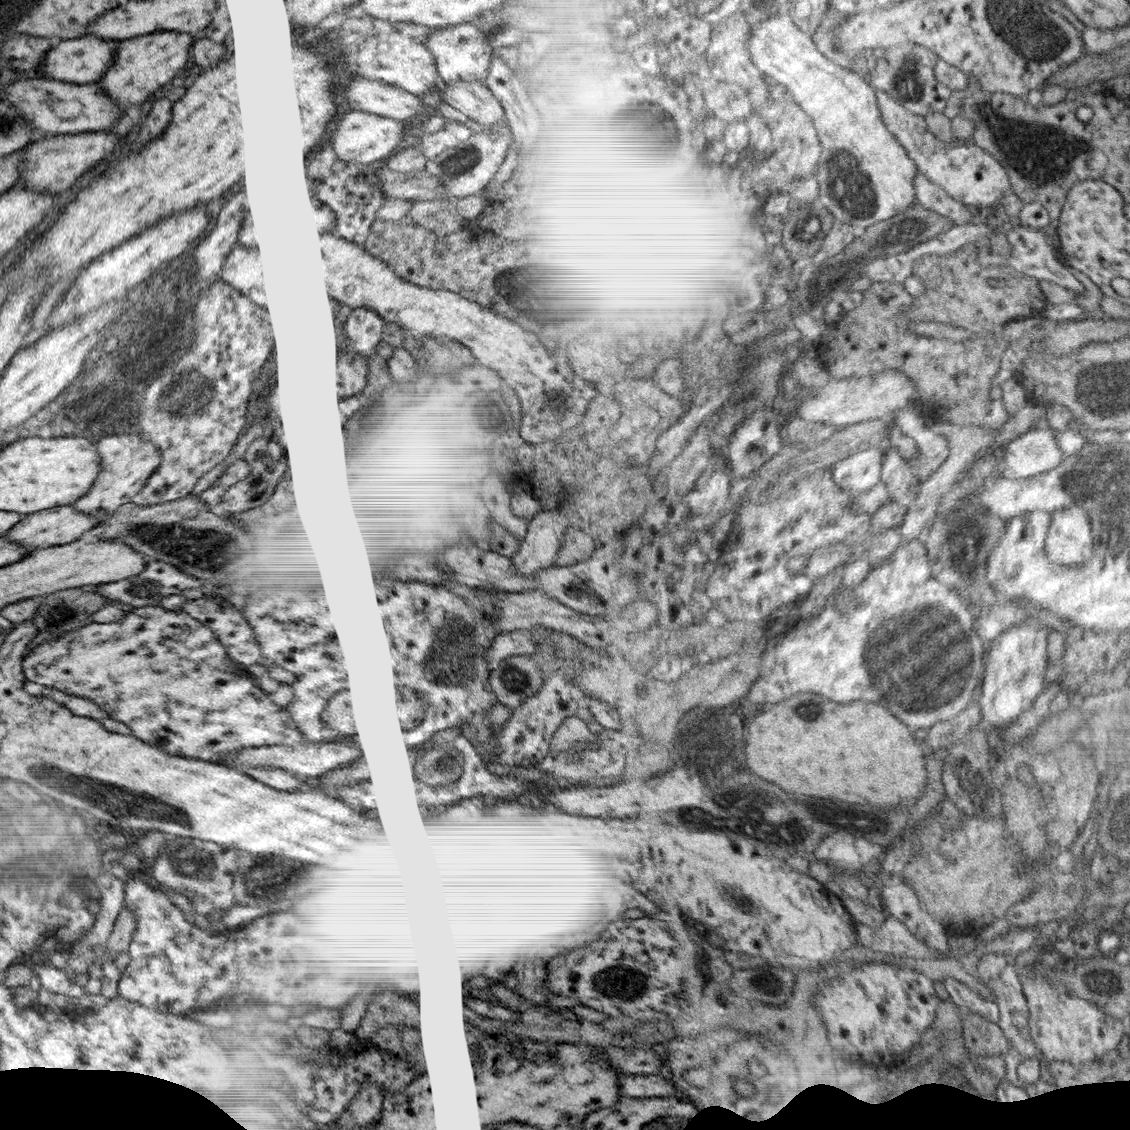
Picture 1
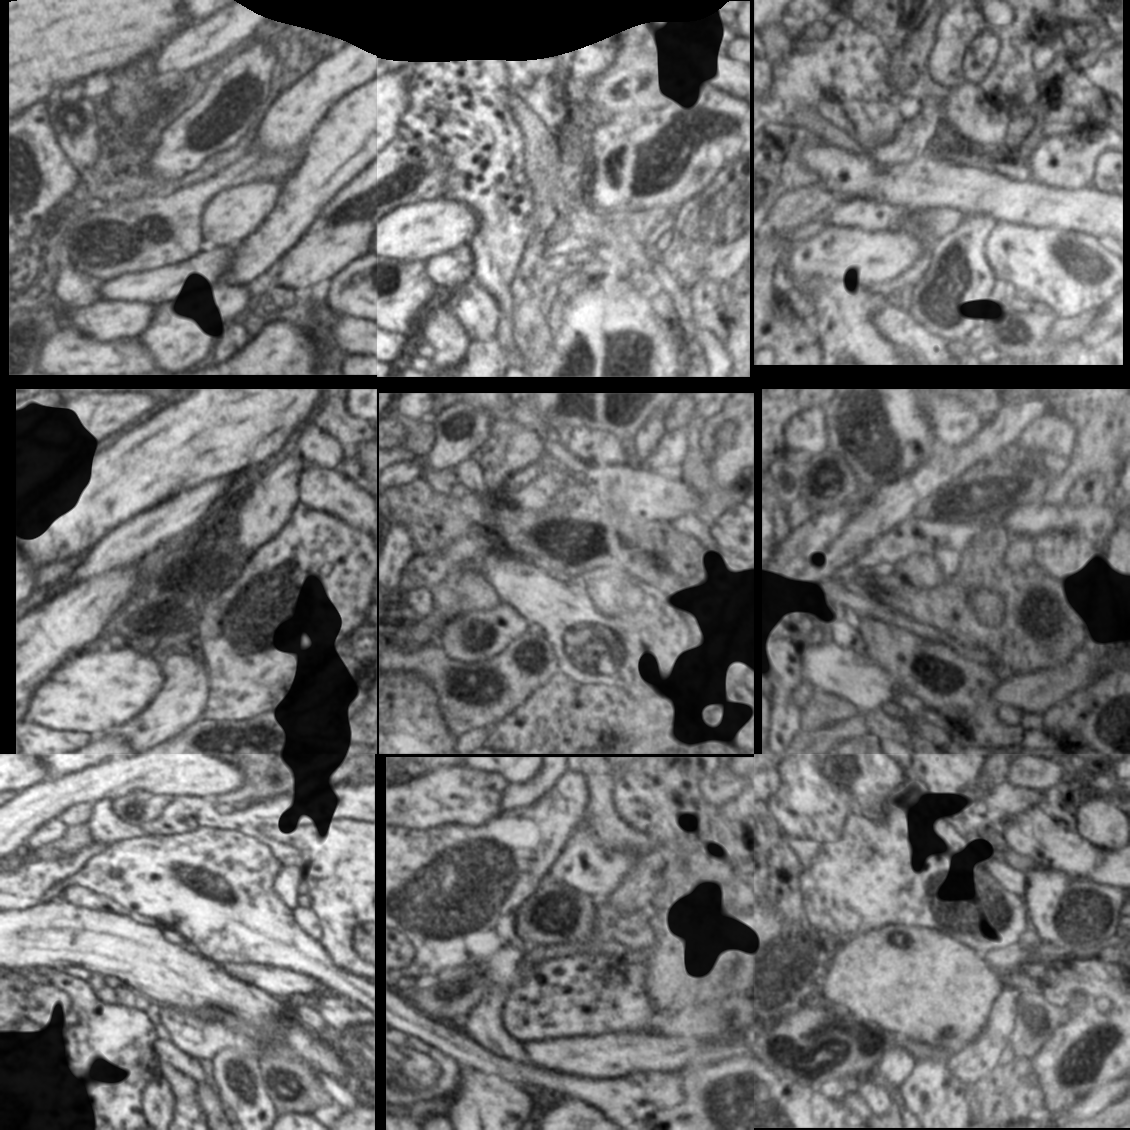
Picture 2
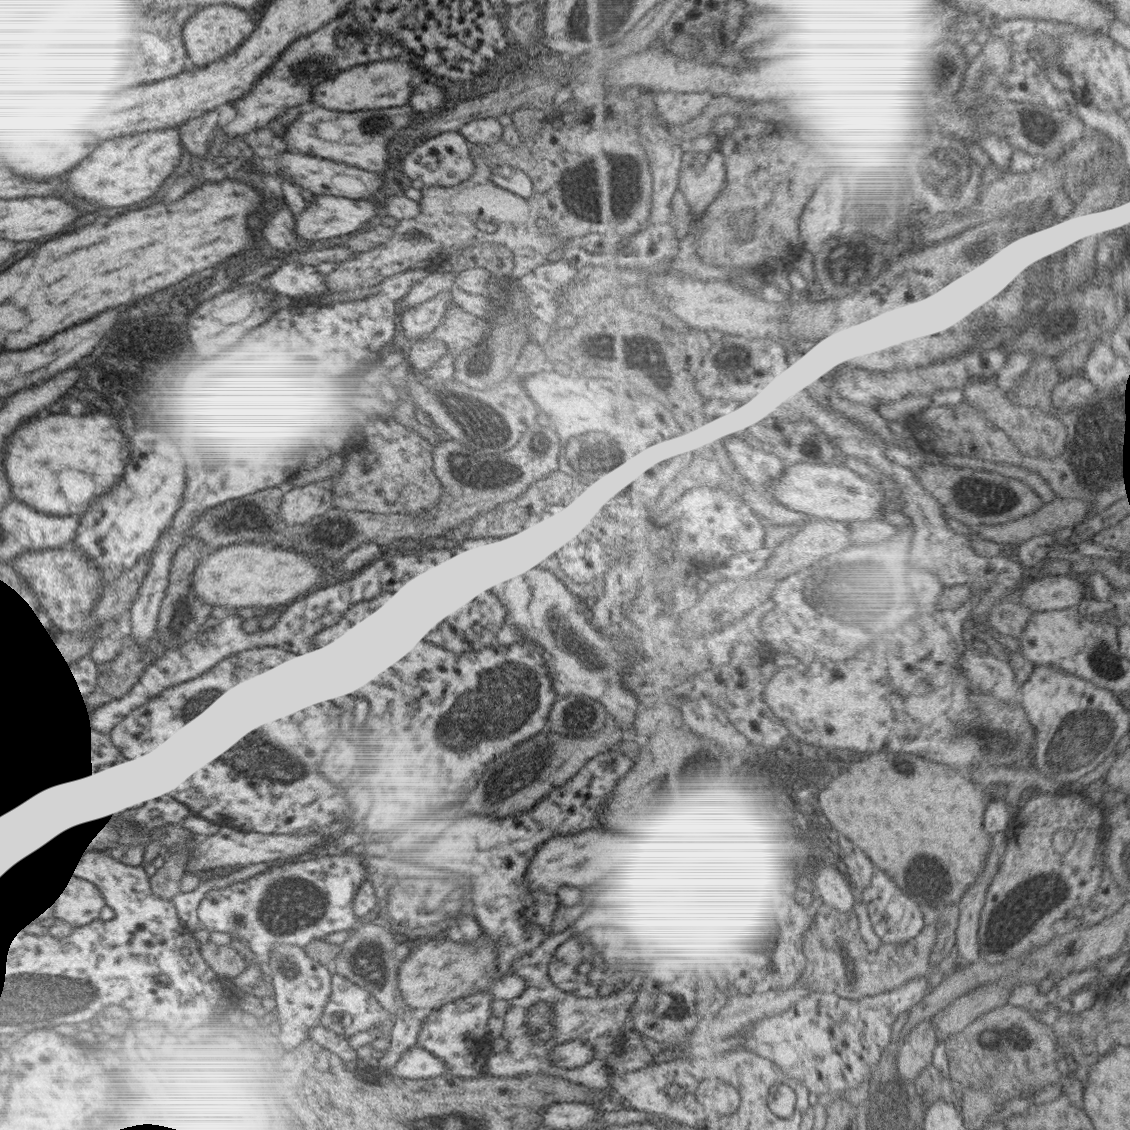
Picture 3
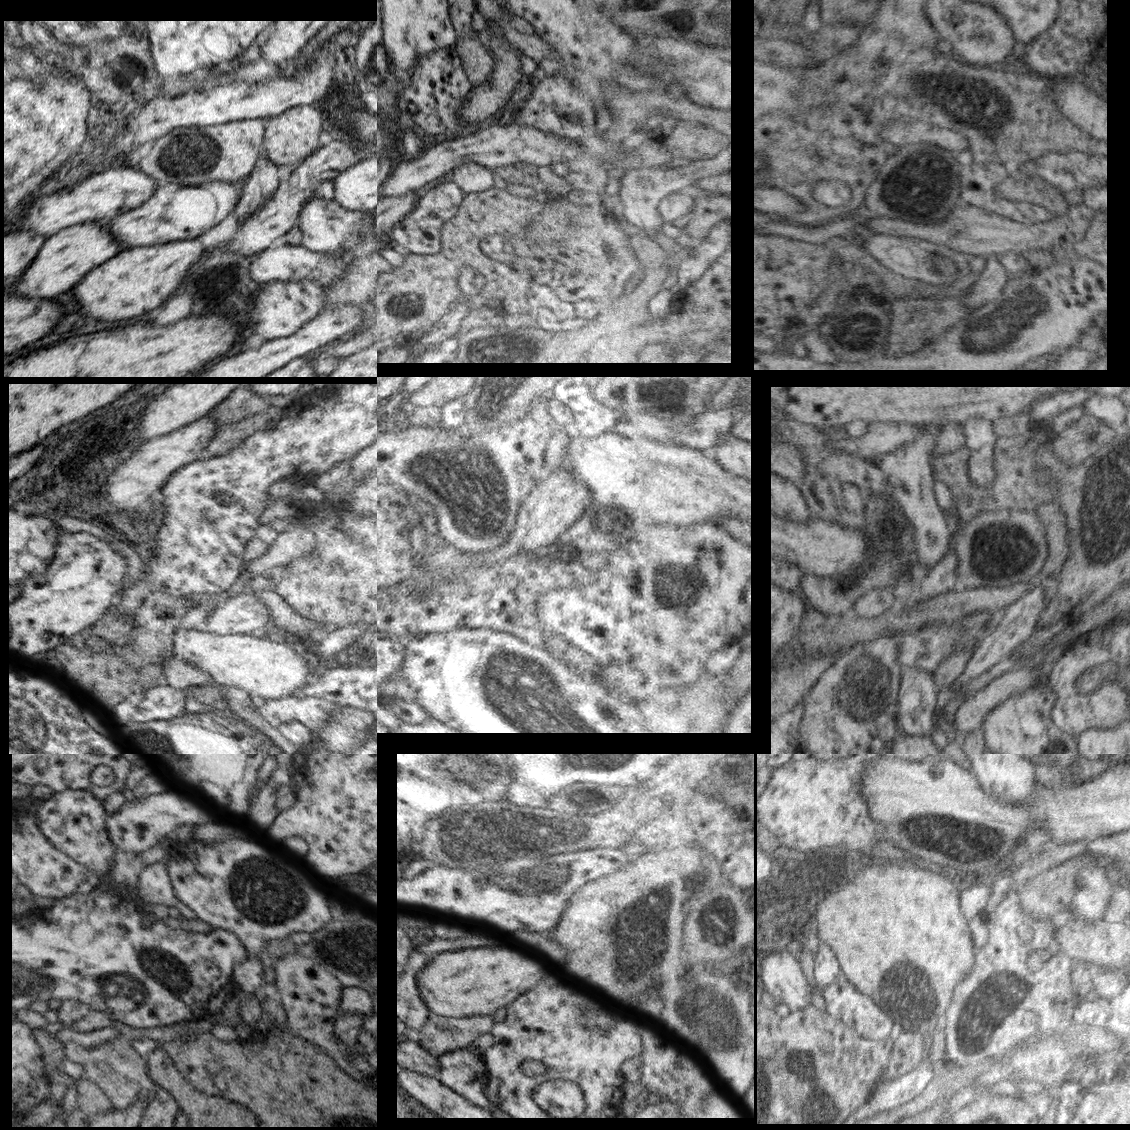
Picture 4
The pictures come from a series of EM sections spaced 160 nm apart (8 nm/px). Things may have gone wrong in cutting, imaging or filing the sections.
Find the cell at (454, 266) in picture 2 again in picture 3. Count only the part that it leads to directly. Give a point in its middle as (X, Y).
(428, 99)

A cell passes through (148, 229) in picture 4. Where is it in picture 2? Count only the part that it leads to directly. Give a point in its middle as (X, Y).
(356, 131)

